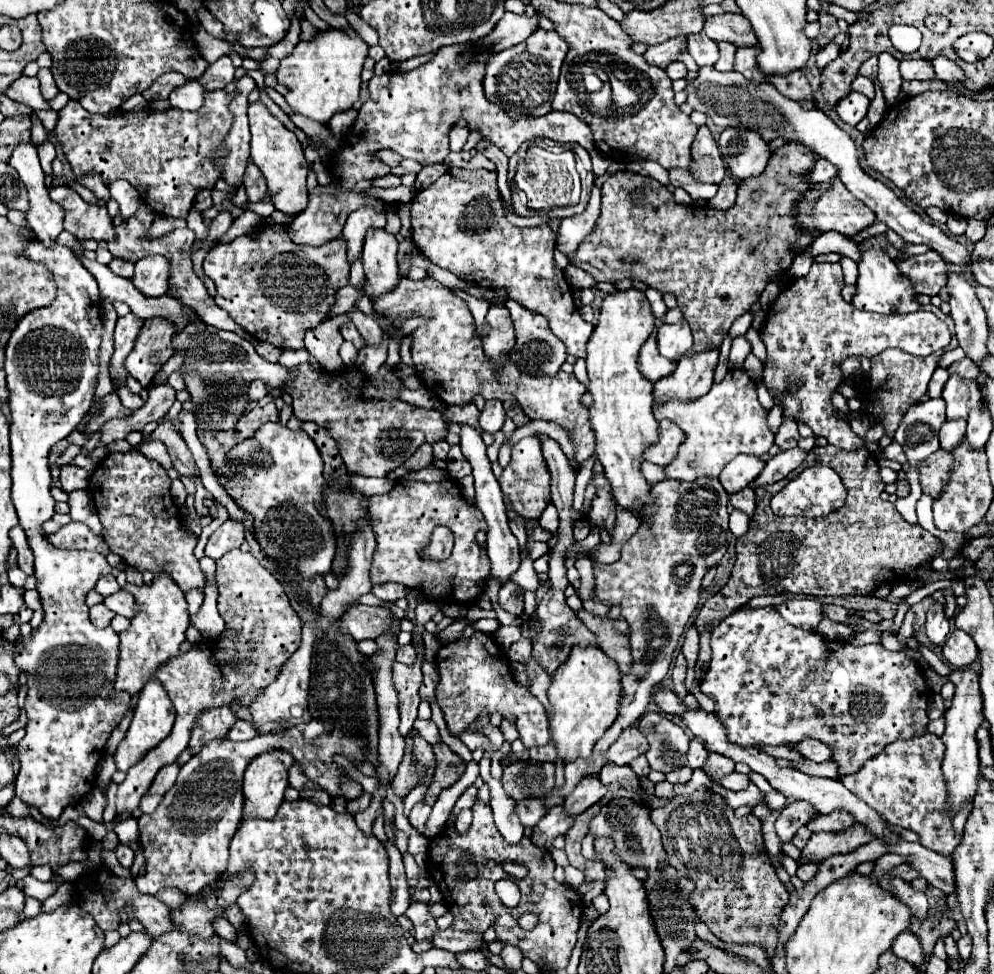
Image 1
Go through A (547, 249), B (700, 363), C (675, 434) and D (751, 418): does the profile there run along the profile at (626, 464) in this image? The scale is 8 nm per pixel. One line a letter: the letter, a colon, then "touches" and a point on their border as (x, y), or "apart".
A: touches (587, 341)
B: touches (652, 392)
C: touches (652, 442)
D: touches (653, 413)

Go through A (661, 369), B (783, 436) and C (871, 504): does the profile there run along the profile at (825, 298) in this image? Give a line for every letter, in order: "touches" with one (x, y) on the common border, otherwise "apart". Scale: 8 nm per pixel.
A: apart
B: touches (790, 417)
C: touches (846, 450)

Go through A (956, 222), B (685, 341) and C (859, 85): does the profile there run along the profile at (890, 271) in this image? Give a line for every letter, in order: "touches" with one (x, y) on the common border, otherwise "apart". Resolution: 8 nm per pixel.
A: apart
B: apart
C: apart

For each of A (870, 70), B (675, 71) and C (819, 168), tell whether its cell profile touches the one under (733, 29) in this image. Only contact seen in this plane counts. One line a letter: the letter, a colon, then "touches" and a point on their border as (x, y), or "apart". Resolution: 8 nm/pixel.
A: apart
B: apart
C: apart

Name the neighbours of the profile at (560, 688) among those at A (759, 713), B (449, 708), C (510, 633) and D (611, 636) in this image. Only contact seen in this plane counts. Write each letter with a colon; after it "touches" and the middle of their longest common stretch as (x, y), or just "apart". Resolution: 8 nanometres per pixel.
A: apart
B: touches (548, 727)
C: apart
D: touches (610, 657)

